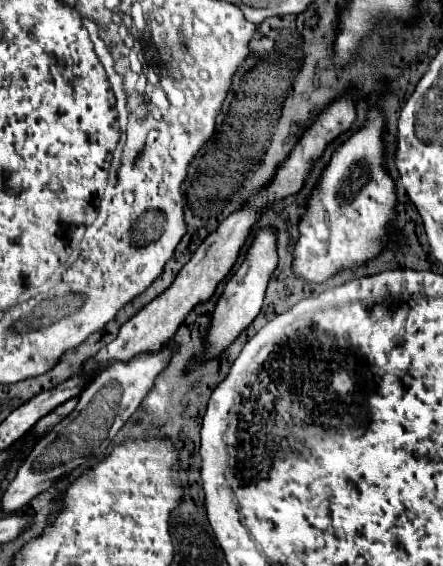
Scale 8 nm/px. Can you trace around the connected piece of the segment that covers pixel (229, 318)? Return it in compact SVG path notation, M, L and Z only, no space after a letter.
M261 227L245 255L245 261L241 263L237 273L227 281L225 291L217 301L215 315L207 333L207 347L203 357L221 355L239 337L239 333L259 315L267 283L275 269L277 269L277 231L273 227Z

